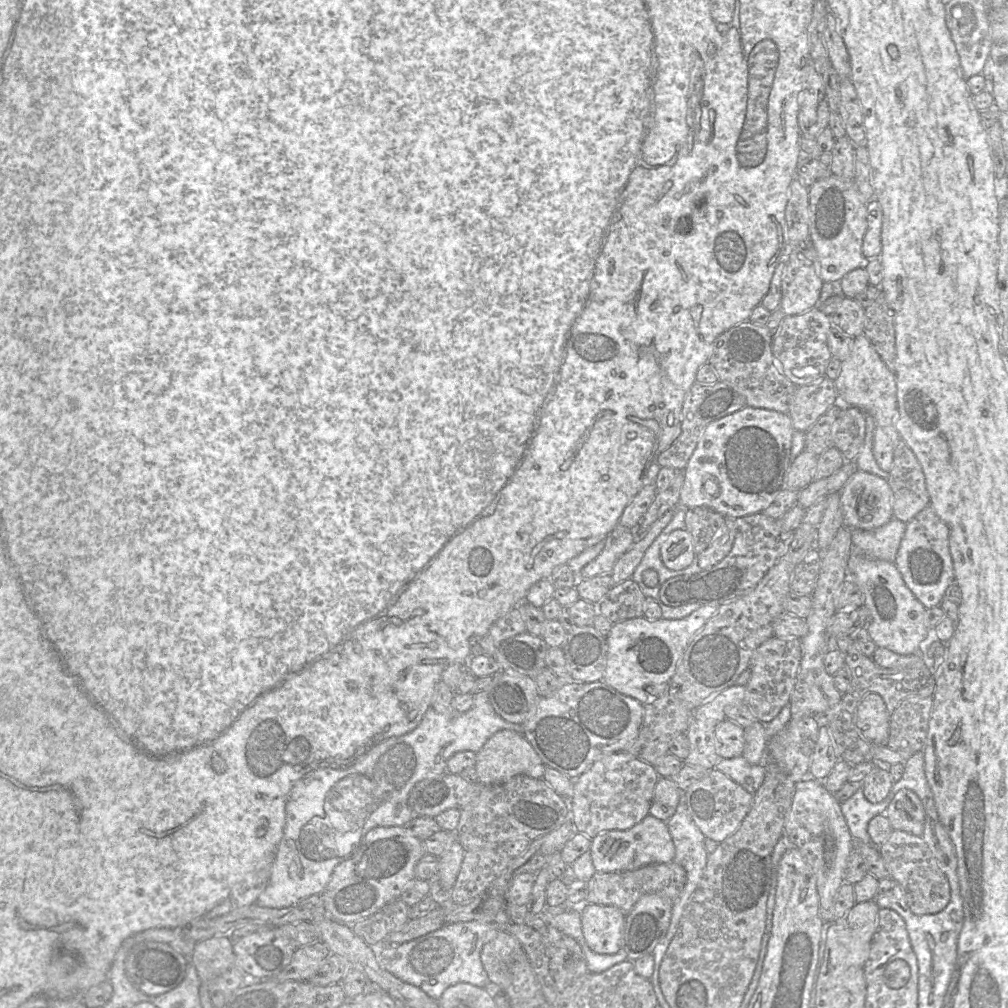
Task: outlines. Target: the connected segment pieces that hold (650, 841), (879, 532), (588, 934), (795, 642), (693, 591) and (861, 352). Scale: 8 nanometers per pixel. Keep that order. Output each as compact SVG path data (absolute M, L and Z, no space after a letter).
M649 814L628 830L606 831L591 841L592 863L599 873L631 871L646 865L669 863L675 857L675 846L666 822Z
M894 517L874 530L851 529L853 552L894 563L905 530L906 524Z
M586 904L581 911L582 931L588 947L612 955L622 948L626 914L609 905Z
M774 636L754 652L749 666L751 676L744 686L744 701L758 721L763 724L771 722L783 707L789 705L801 659L801 639L781 639Z
M762 513L737 518L735 526L735 539L729 554L700 573L665 581L659 591L663 604L669 607L688 604L720 607L744 596L756 587L767 571L785 554L793 536L793 531L782 530L774 519Z
M863 334L853 338L851 352L842 361L840 374L834 383L841 400L873 417L875 421L873 455L877 465L885 472L889 472L893 463L894 449L902 440L895 427L898 419L896 378Z

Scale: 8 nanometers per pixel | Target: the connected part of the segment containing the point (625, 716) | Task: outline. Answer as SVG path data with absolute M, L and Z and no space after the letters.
M602 680L592 683L571 681L563 682L553 695L540 697L521 725L524 729L523 736L544 765L575 780L602 756L625 751L638 737L643 716L643 704L632 697L622 695Z

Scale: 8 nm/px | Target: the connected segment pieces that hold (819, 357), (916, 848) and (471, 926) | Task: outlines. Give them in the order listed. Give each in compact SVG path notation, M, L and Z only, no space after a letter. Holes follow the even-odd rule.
M818 307L801 314L785 316L779 324L772 340L772 352L775 358L781 362L785 376L794 385L810 385L826 377L826 368L832 358L828 348L830 326L830 320ZM805 366L816 367L818 374L805 377L796 376L796 371Z
M893 829L878 851L889 877L903 888L906 903L914 914L936 914L948 905L951 898L949 881L922 837Z
M457 922L445 924L436 931L402 944L372 947L378 951L378 961L385 970L439 1001L443 992L457 983L490 988L490 980L481 961L481 950L498 932L496 926L483 922Z

